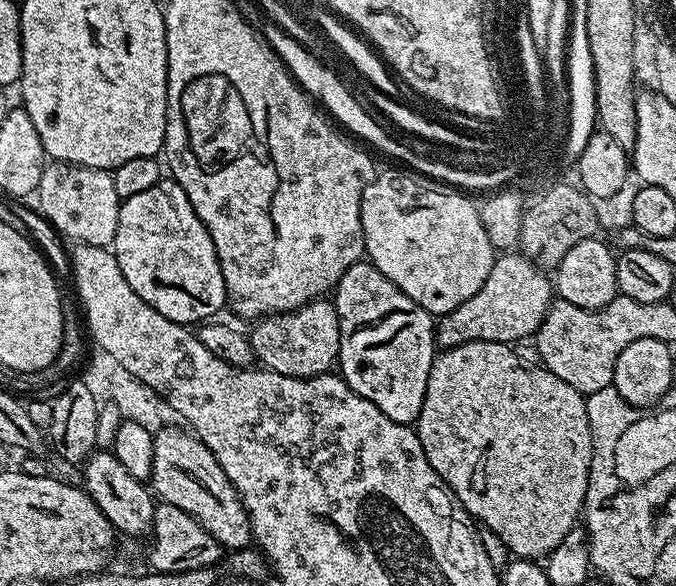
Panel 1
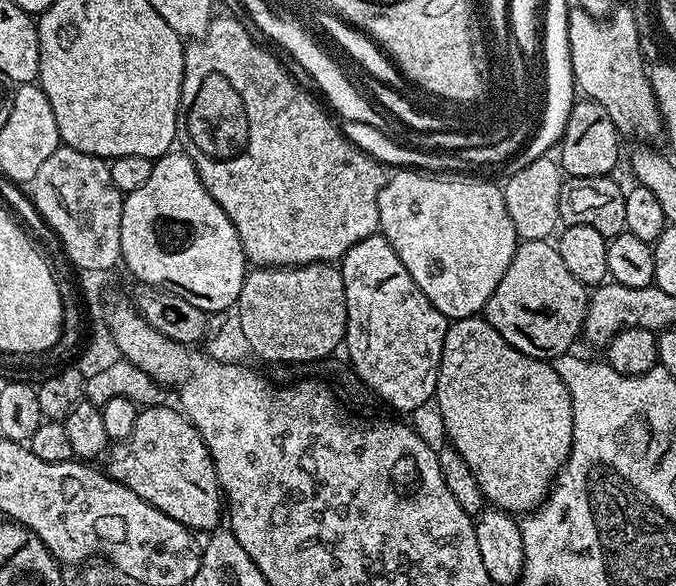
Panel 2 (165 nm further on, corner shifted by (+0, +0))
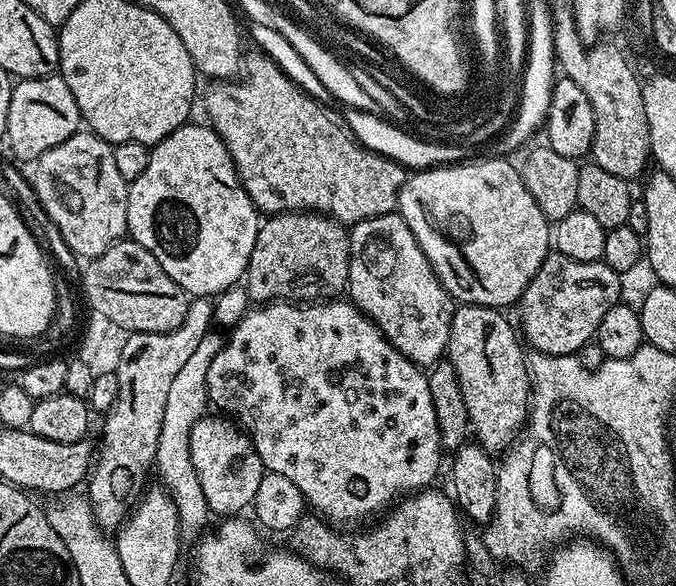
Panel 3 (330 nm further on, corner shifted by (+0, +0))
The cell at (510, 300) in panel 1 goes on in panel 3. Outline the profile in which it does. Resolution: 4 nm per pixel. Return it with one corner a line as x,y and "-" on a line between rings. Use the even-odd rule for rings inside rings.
555,250
549,251
538,274
534,274
530,286
526,286
518,301
519,327
527,347
551,356
579,353
579,348
595,337
598,322
602,322
606,310
621,303
620,280
621,273
606,266
603,260
578,262

